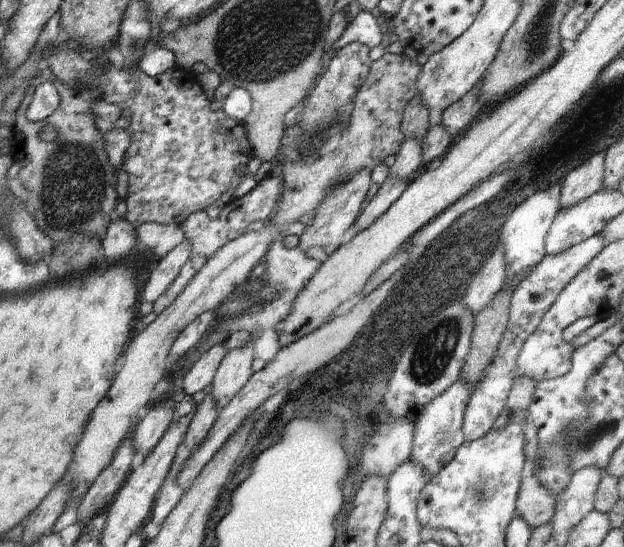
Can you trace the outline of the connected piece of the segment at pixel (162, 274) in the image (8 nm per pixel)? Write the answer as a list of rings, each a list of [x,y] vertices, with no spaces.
[[[184,238],[180,245],[174,247],[170,253],[159,260],[144,285],[141,301],[154,303],[161,295],[164,295],[164,292],[178,277],[182,266],[188,261],[191,254],[190,247],[190,241]]]

